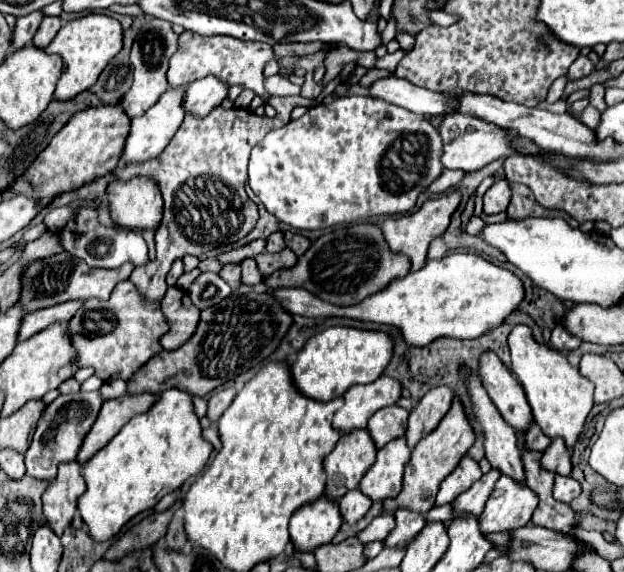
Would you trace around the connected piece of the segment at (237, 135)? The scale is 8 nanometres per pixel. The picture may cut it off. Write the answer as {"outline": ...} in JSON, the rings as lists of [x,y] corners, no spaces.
{"outline":[[[301,95],[273,97],[273,103],[277,103],[279,111],[275,119],[257,117],[255,113],[237,107],[215,107],[207,117],[189,113],[161,155],[143,163],[127,163],[121,167],[121,179],[135,175],[147,175],[155,179],[165,201],[163,221],[155,231],[157,259],[143,267],[135,267],[131,275],[131,281],[135,287],[139,287],[147,301],[163,299],[167,291],[165,277],[173,261],[185,255],[201,257],[207,251],[231,245],[243,239],[255,227],[259,219],[257,205],[245,193],[249,153],[269,131],[287,125],[295,107],[309,107],[311,99],[303,99]]]}

